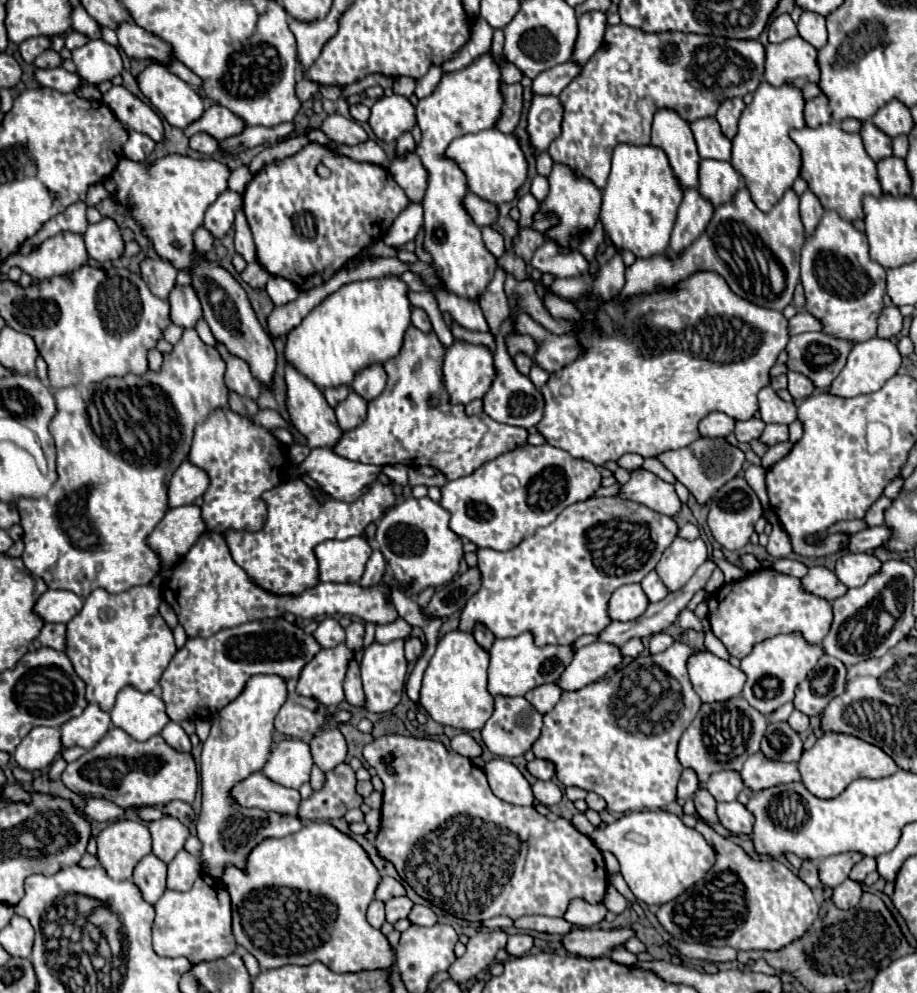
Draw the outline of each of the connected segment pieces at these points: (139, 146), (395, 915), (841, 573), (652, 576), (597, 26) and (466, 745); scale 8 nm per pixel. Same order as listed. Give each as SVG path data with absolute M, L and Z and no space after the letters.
M124 126L124 130L128 134L128 140L122 146L124 158L128 158L132 162L144 162L152 154L156 142L146 134L140 134L136 130L128 130L128 126Z
M400 896L400 898L392 898L386 902L386 920L388 922L398 922L402 918L408 918L410 910L412 910L414 902L408 896Z
M850 552L842 558L838 558L834 572L848 588L858 588L872 574L876 574L876 570L880 570L880 566L882 566L882 562L874 554L866 554L866 552L852 554Z
M654 570L640 584L642 584L642 588L644 588L650 602L660 602L668 596L668 588L664 586L664 582L660 580L660 576Z
M584 12L578 18L578 40L574 46L572 60L578 64L586 64L588 58L600 48L604 30L606 30L606 14L604 12Z
M468 732L454 736L451 740L450 747L454 752L458 752L458 754L462 754L466 758L482 758L480 744Z

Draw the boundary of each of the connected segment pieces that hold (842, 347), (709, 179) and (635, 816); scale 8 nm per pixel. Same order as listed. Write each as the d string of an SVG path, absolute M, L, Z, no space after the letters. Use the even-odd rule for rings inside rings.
M824 332L794 334L786 346L788 370L806 374L814 386L828 388L844 368L854 342Z
M700 160L700 194L708 198L714 206L730 202L740 186L740 174L734 166L724 160Z
M666 810L630 812L630 814L622 816L620 820L616 820L614 824L608 824L606 828L596 828L590 838L600 852L612 852L618 858L620 868L622 868L622 876L624 876L628 888L644 904L658 904L660 906L660 904L674 900L684 890L688 890L698 880L702 880L706 876L706 872L716 864L716 852L706 844L702 834L696 832L694 828L688 828L676 814L666 812Z

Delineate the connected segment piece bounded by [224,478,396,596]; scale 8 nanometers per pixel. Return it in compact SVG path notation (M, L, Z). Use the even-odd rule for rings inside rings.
M298 478L264 492L262 500L268 506L268 516L262 530L226 530L224 540L234 562L244 568L252 584L276 596L298 596L320 582L314 548L324 540L362 536L370 524L378 522L390 506L396 504L396 492L394 484L372 482L356 502L340 502L328 498L328 494L320 488L310 488L302 478ZM316 490L322 494L322 500L314 496Z

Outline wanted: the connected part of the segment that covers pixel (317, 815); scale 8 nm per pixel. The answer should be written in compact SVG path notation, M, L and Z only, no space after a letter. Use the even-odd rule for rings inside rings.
M340 764L334 770L326 772L326 782L320 790L314 790L310 798L300 800L298 818L302 820L332 820L332 818L344 818L344 814L350 808L360 808L362 796L356 794L356 776L354 770L348 764Z

